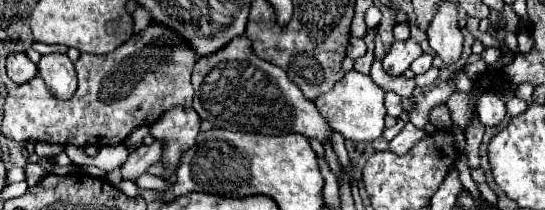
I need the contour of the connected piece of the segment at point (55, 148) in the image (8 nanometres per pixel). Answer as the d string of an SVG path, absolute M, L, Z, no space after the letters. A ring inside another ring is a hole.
M35 143L35 153L39 157L51 157L51 155L57 155L59 151L63 151L63 145L51 145L51 143Z

